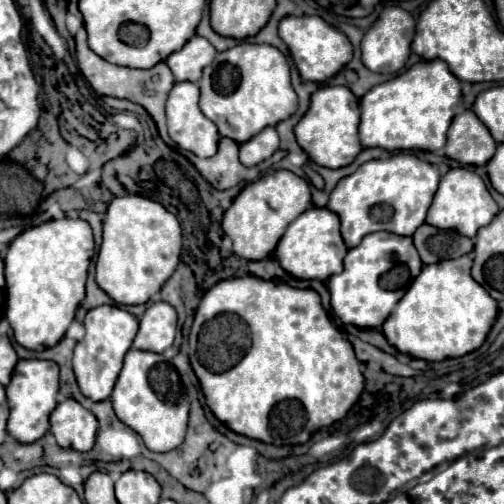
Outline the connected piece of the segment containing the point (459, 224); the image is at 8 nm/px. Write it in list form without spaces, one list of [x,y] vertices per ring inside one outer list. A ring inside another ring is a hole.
[[[450,169],[440,179],[440,187],[428,209],[426,223],[436,225],[438,229],[456,229],[464,237],[474,237],[480,227],[488,225],[494,219],[496,213],[498,213],[498,205],[492,199],[492,195],[488,193],[480,175],[476,175],[474,171],[468,171],[468,169]]]

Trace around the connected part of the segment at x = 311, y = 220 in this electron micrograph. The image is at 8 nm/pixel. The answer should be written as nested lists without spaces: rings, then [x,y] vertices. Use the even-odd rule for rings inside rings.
[[[310,207],[298,219],[294,219],[286,233],[282,235],[278,247],[274,249],[274,259],[282,269],[298,279],[318,279],[326,281],[328,277],[342,273],[342,259],[348,247],[340,237],[340,219],[330,209]]]

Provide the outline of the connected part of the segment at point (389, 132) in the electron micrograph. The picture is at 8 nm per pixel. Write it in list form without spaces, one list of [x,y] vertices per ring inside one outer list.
[[[440,59],[420,61],[402,75],[372,87],[362,99],[360,143],[386,151],[438,151],[446,143],[446,131],[460,107],[460,79]]]

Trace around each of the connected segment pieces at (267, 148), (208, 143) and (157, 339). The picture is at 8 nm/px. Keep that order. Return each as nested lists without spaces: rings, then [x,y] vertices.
[[[266,127],[262,133],[240,145],[240,163],[244,167],[254,167],[264,159],[272,157],[278,149],[278,133],[274,127]]]
[[[190,81],[174,83],[174,87],[168,95],[168,101],[166,101],[168,135],[180,149],[192,151],[196,157],[212,157],[218,151],[220,133],[218,133],[216,125],[208,117],[204,117],[204,113],[200,111],[198,97],[200,97],[200,89],[198,89],[196,83],[190,83]]]
[[[158,301],[146,309],[140,319],[140,331],[134,339],[134,349],[162,353],[174,343],[176,311],[170,303]]]

